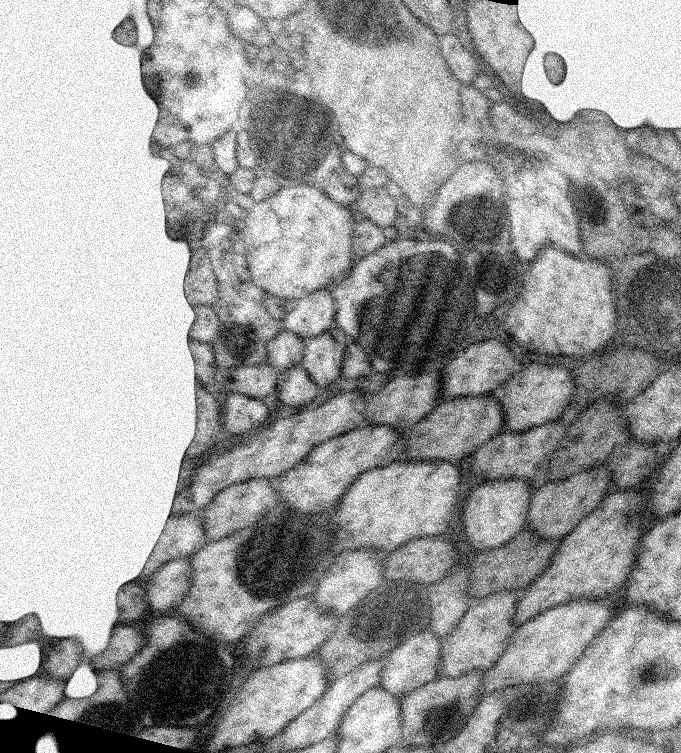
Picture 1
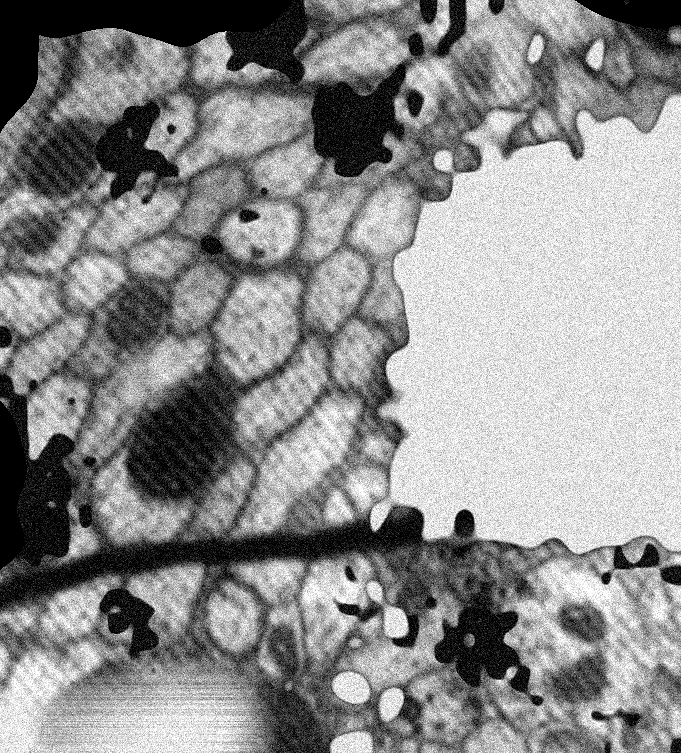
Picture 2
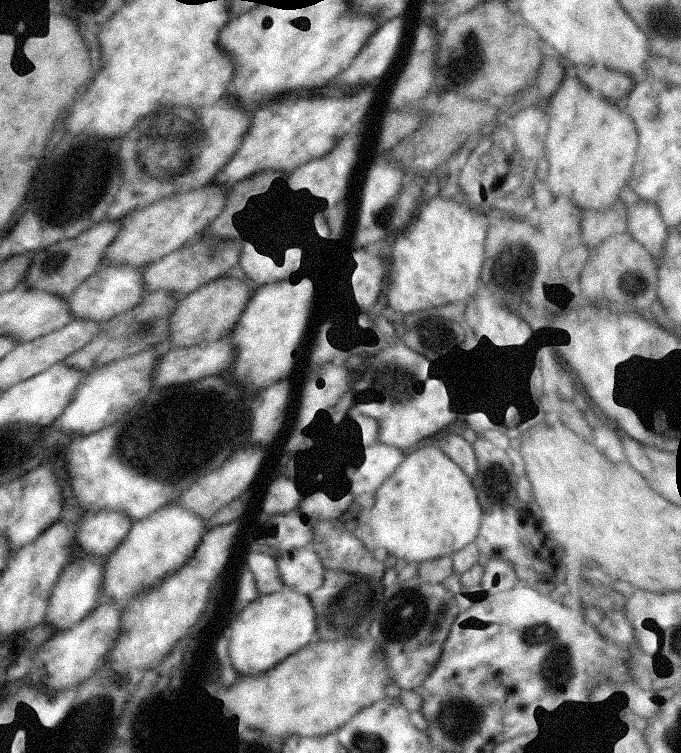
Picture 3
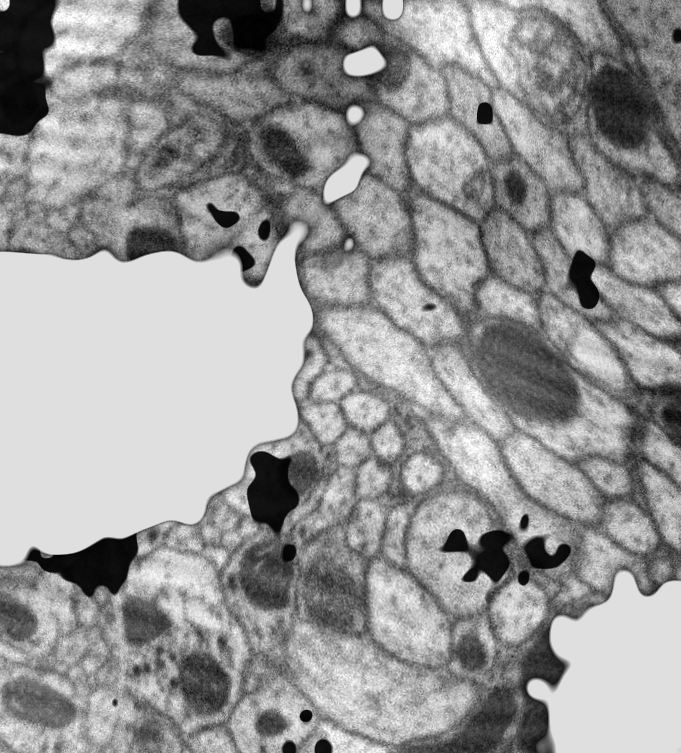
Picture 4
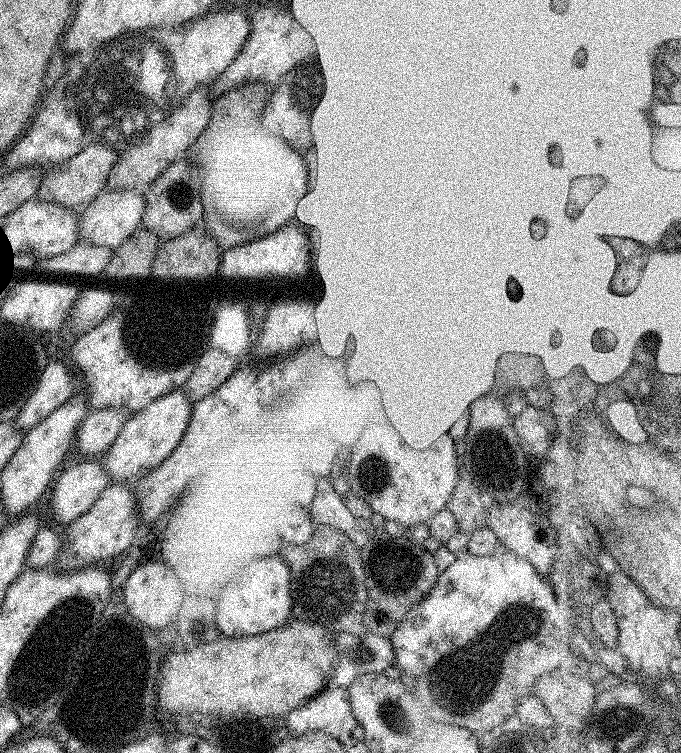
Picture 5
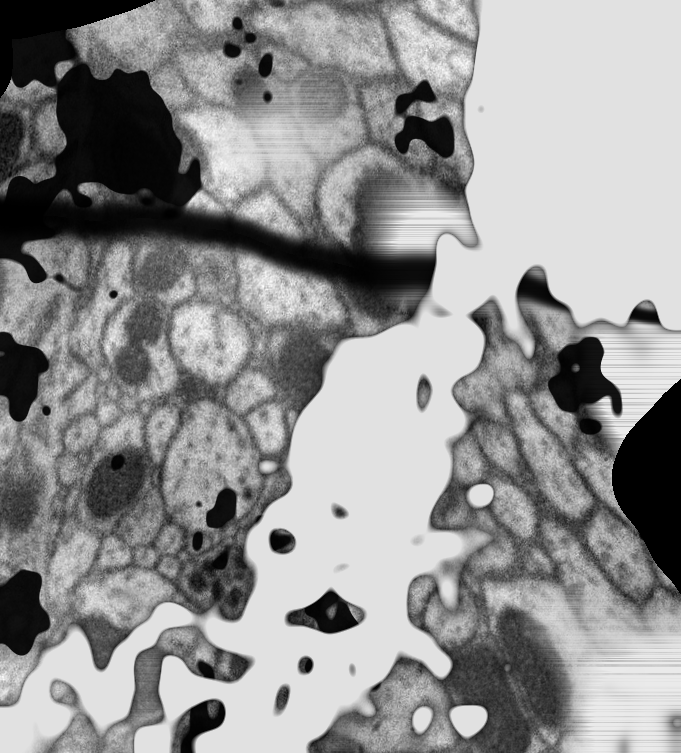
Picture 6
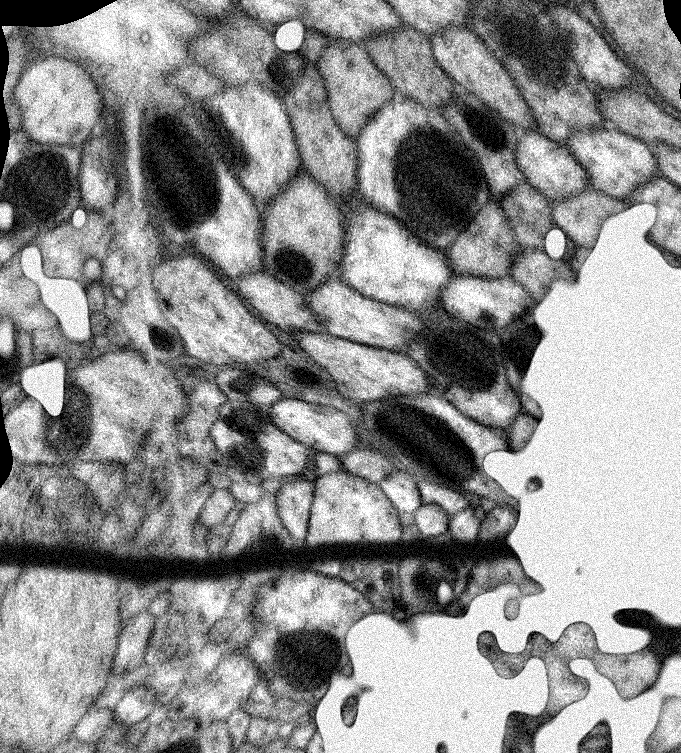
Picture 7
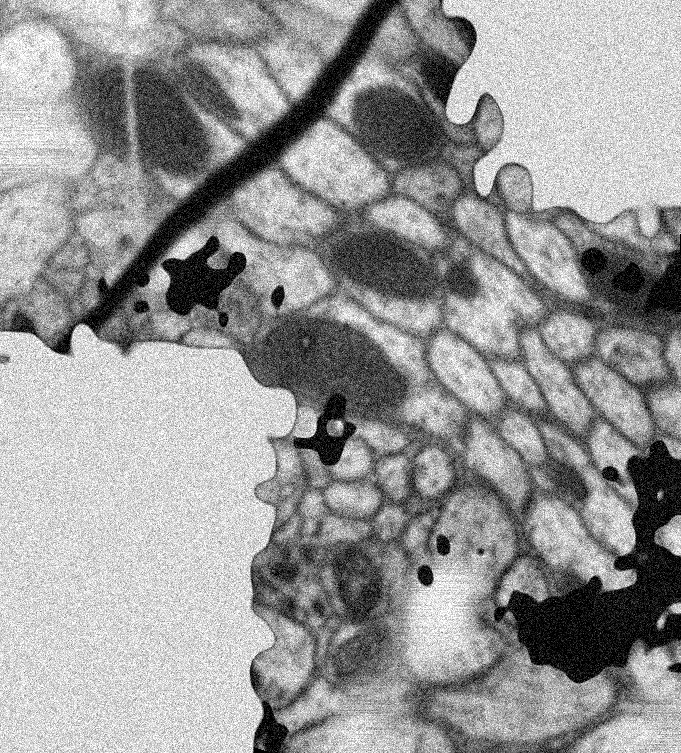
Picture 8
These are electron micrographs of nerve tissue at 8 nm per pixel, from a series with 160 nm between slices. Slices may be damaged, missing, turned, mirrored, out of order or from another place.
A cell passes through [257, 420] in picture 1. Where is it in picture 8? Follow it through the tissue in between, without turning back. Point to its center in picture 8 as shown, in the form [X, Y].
[435, 473]

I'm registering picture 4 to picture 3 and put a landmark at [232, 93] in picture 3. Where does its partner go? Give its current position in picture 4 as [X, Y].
[500, 7]

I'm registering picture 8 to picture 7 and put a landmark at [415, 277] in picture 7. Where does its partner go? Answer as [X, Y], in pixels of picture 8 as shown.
[378, 196]

